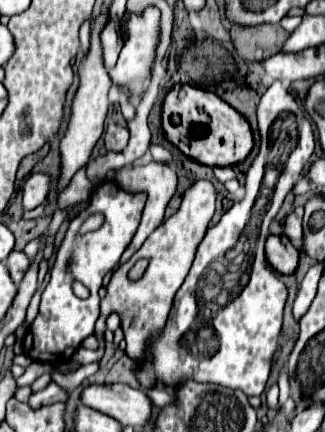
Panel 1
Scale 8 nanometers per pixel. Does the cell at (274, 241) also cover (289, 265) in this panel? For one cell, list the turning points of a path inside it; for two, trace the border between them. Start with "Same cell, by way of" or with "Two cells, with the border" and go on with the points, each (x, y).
Same cell, by way of (283, 253)

